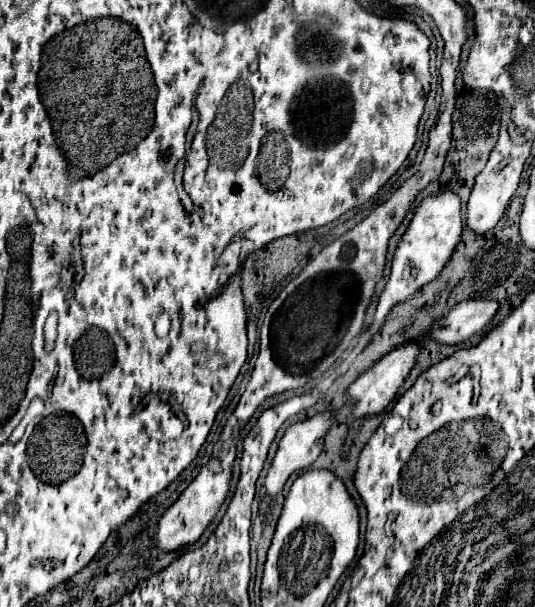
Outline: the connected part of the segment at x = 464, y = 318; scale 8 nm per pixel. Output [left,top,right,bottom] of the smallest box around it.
[433,299,499,345]

